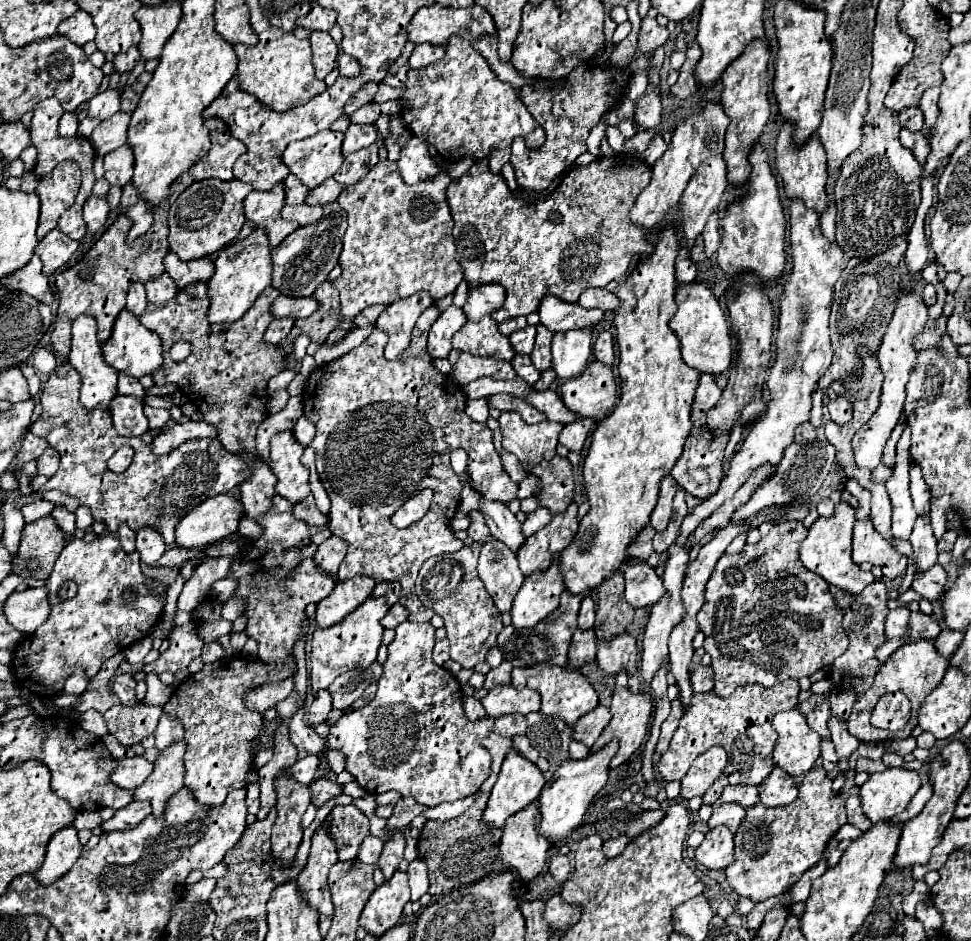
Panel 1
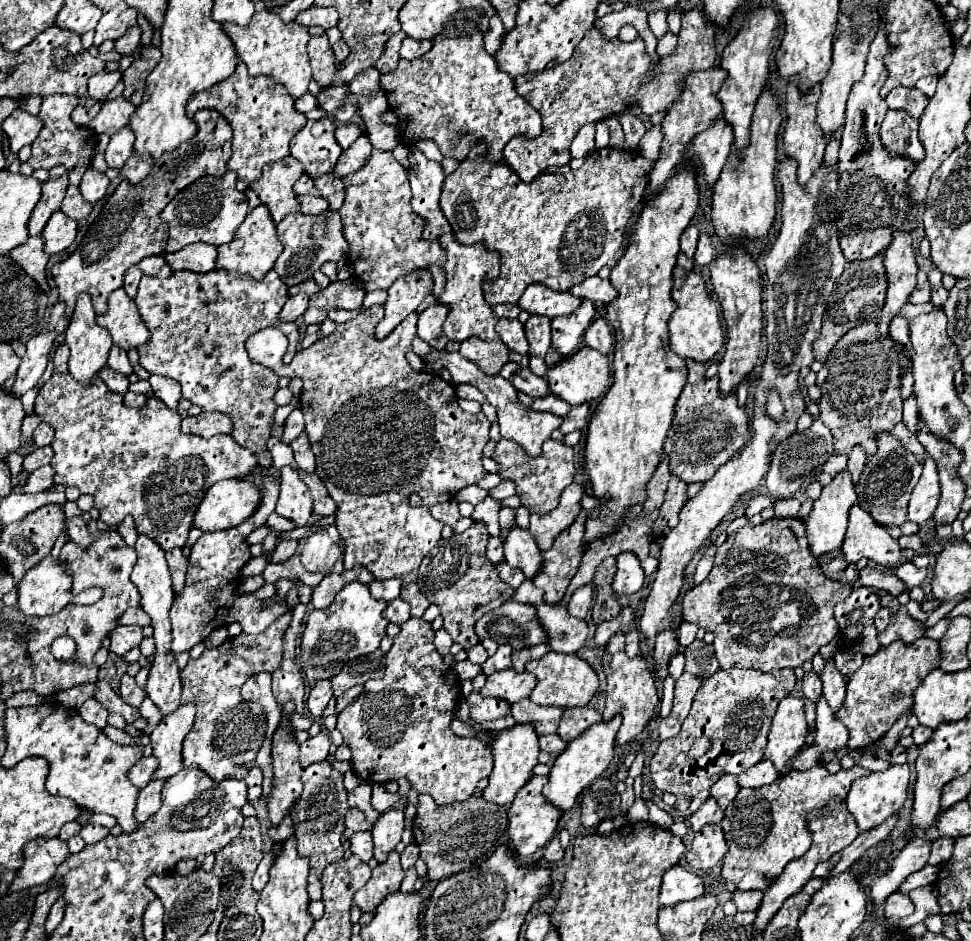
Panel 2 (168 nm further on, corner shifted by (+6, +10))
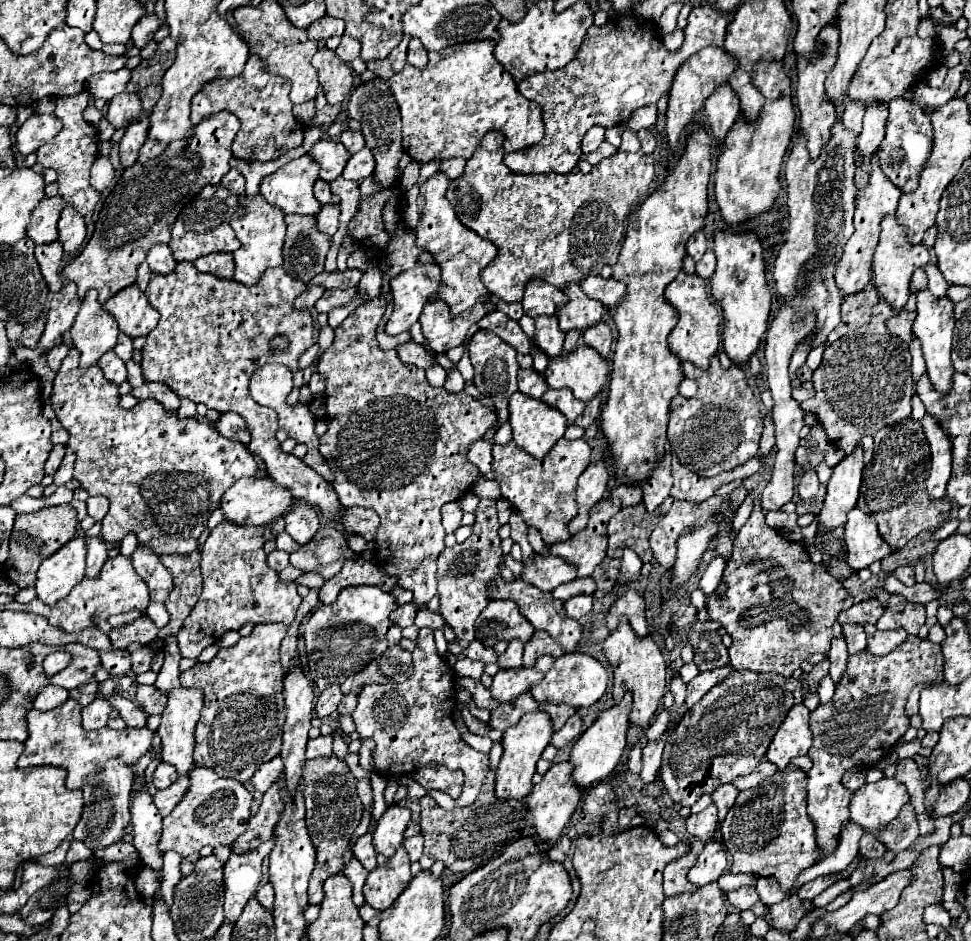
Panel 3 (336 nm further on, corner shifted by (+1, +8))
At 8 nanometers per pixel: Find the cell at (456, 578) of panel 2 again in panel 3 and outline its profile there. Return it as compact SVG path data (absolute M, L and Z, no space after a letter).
M481 499L475 511L473 533L455 547L445 547L445 551L437 557L437 595L441 601L439 613L445 617L447 625L455 631L457 639L473 641L475 639L475 621L481 615L481 609L489 603L489 583L493 583L499 573L499 563L503 559L501 539L499 539L499 521L495 499Z

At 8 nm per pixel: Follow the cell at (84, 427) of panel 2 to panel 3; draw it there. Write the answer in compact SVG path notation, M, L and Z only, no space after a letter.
M75 347L67 353L55 375L49 401L61 425L69 431L69 443L65 447L77 455L73 477L89 495L105 495L111 503L101 531L109 543L119 543L133 531L139 543L159 555L191 553L197 549L197 539L205 531L209 515L219 507L223 493L237 479L255 475L257 471L253 453L245 445L219 435L211 425L195 417L181 419L177 411L167 411L155 399L143 399L133 409L121 409L117 385L109 383L97 365L79 369L79 353Z

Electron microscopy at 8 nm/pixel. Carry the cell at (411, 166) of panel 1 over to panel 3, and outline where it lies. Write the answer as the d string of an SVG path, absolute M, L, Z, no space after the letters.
M437 171L425 183L421 183L421 191L417 197L417 205L421 211L419 225L415 229L417 231L417 245L423 247L425 251L429 251L435 257L437 265L441 267L441 285L439 285L435 299L439 297L441 301L445 301L451 307L453 317L461 315L463 311L473 309L473 305L477 301L485 303L487 311L493 313L495 303L491 301L491 293L483 287L479 273L483 267L487 267L495 259L497 247L491 241L481 239L477 233L467 229L465 225L461 225L461 221L457 221L457 215L445 197L449 183L451 183L451 179L445 173Z

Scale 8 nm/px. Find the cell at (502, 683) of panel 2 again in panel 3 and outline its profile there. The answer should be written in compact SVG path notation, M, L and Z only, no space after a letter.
M501 669L495 677L493 677L493 685L491 685L491 695L501 701L501 703L509 703L515 701L519 695L527 693L537 681L541 681L543 673L537 669Z

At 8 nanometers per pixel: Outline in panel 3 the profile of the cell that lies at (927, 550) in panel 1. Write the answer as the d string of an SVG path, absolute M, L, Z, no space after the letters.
M933 417L923 419L923 433L931 447L931 475L927 479L929 497L945 497L945 485L951 477L951 445L949 437L945 437L943 429L933 421Z

